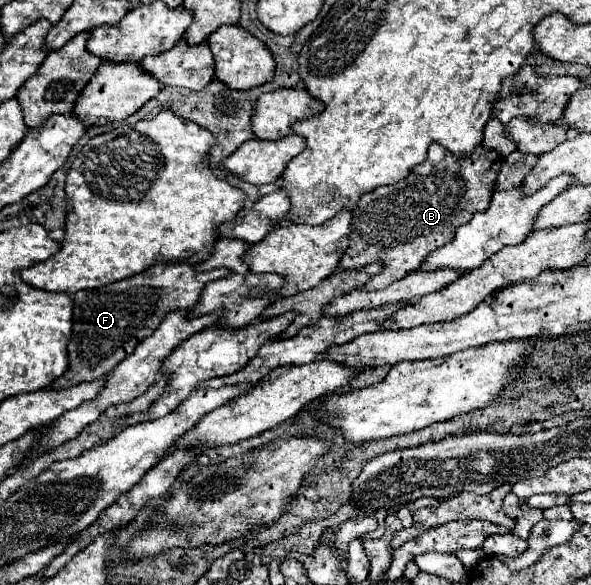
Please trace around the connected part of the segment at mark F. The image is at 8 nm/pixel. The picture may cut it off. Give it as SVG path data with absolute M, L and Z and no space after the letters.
M166 263L150 267L128 279L104 285L100 289L78 291L72 295L72 337L68 343L68 369L46 389L74 387L84 381L106 377L124 357L134 353L134 347L152 335L164 315L178 309L192 309L200 299L206 283L230 275L228 269L212 269L196 273L186 263Z

